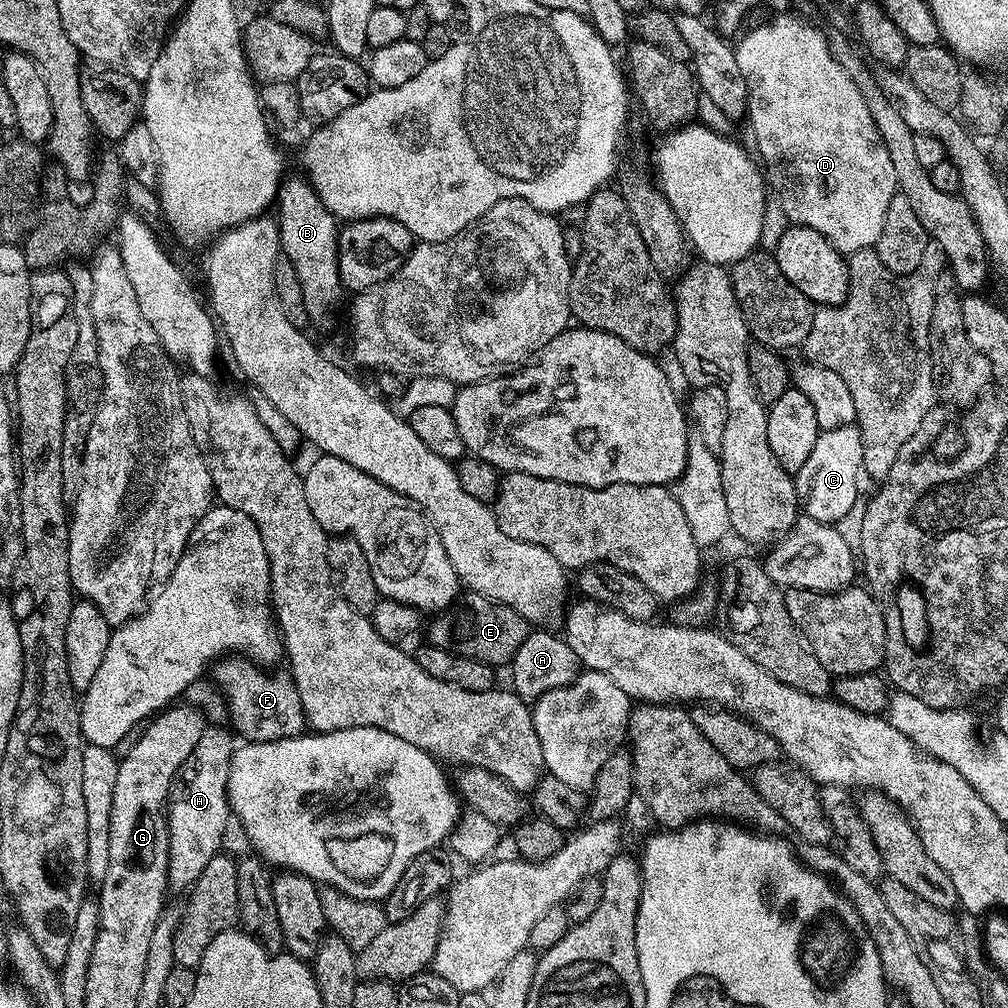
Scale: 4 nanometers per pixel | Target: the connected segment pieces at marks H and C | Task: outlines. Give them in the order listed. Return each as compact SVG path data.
M205 726L202 738L198 738L190 758L182 762L172 780L166 815L168 887L173 893L187 893L202 874L202 870L206 870L210 858L214 858L221 851L220 843L224 840L224 831L228 828L228 820L230 821L228 771L233 747L234 736L227 727Z
M857 425L824 431L814 444L802 469L794 474L796 493L805 515L823 524L836 524L859 501L858 476L862 474L864 447Z

